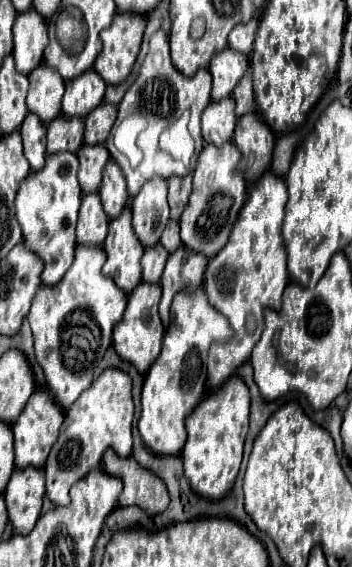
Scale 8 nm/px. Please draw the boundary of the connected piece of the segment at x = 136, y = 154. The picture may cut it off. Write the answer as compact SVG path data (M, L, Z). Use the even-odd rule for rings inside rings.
M158 30L150 38L150 48L142 62L138 78L126 92L124 100L118 104L118 120L106 140L110 156L124 172L130 198L140 192L144 182L152 180L154 176L162 178L162 150L158 146L158 136L168 124L178 120L184 110L190 110L190 126L194 130L194 136L200 134L200 116L202 110L210 104L210 90L212 76L206 68L196 72L192 78L184 78L174 70L168 52L168 38L162 30Z

